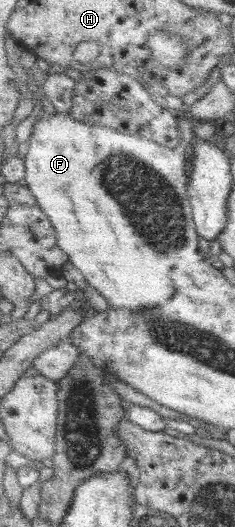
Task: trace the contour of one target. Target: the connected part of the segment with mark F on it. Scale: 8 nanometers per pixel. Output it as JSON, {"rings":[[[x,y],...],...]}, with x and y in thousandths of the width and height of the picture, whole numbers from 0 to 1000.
{"rings":[[[247,213],[226,218],[187,214],[174,222],[157,222],[140,237],[140,249],[102,279],[111,285],[102,302],[115,319],[106,343],[136,370],[162,380],[174,397],[226,421],[243,436],[251,469],[298,488],[302,501],[340,512],[383,543],[400,545],[451,567],[464,583],[545,586],[557,594],[591,594],[621,586],[706,581],[749,562],[753,546],[774,546],[783,539],[800,539],[800,543],[834,539],[834,501],[885,501],[889,484],[864,484],[851,478],[851,467],[843,467],[847,442],[830,427],[817,376],[796,362],[809,349],[800,345],[800,326],[791,326],[804,279],[774,277],[736,283],[587,256],[523,252],[443,237],[374,235],[306,224],[289,214]]]}

